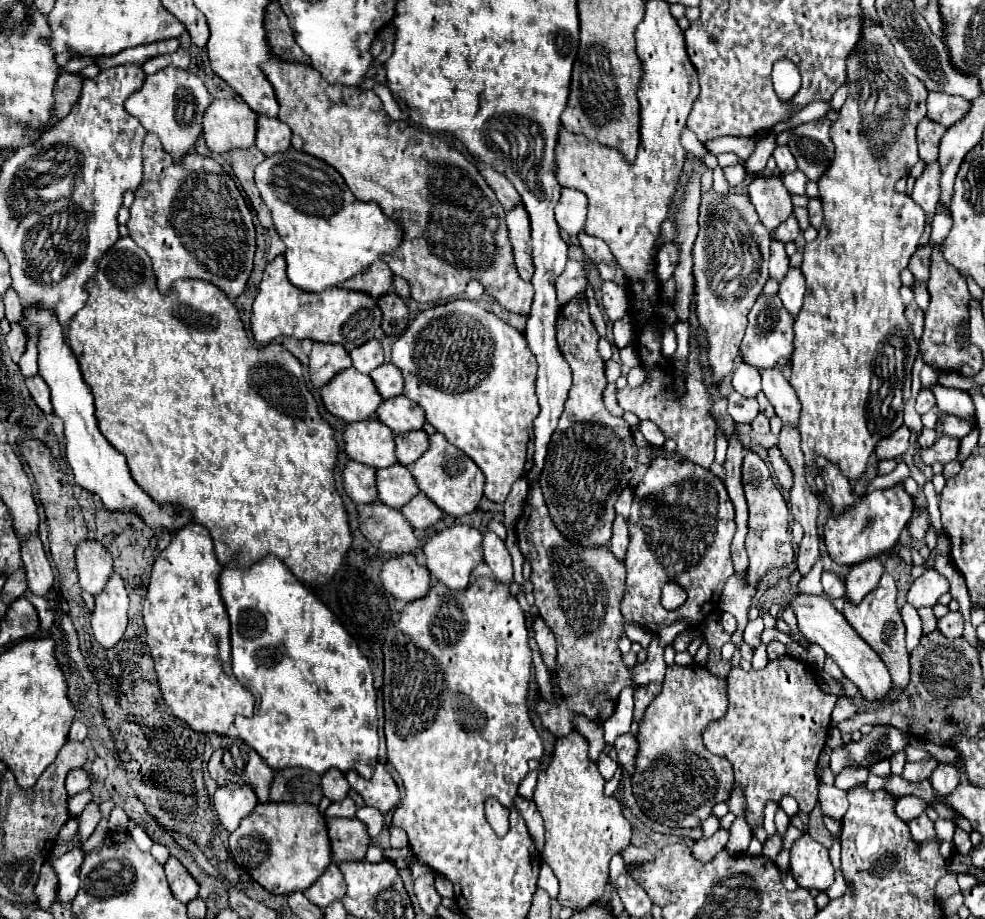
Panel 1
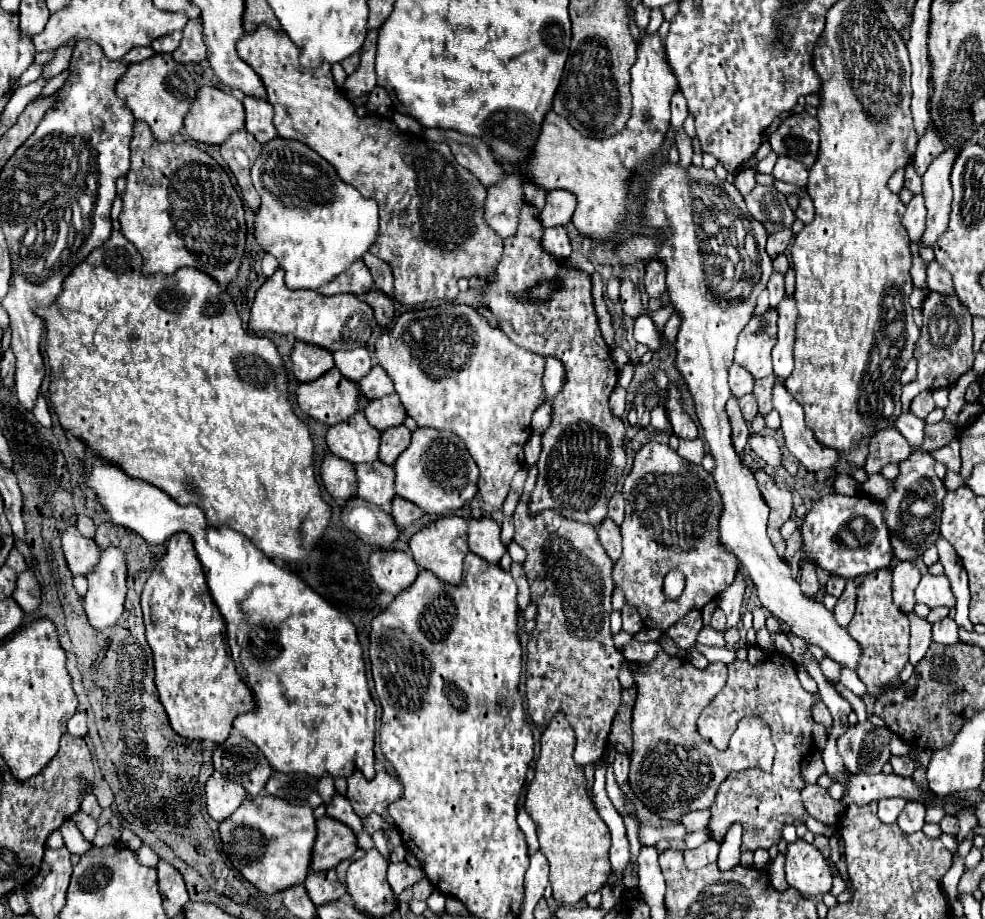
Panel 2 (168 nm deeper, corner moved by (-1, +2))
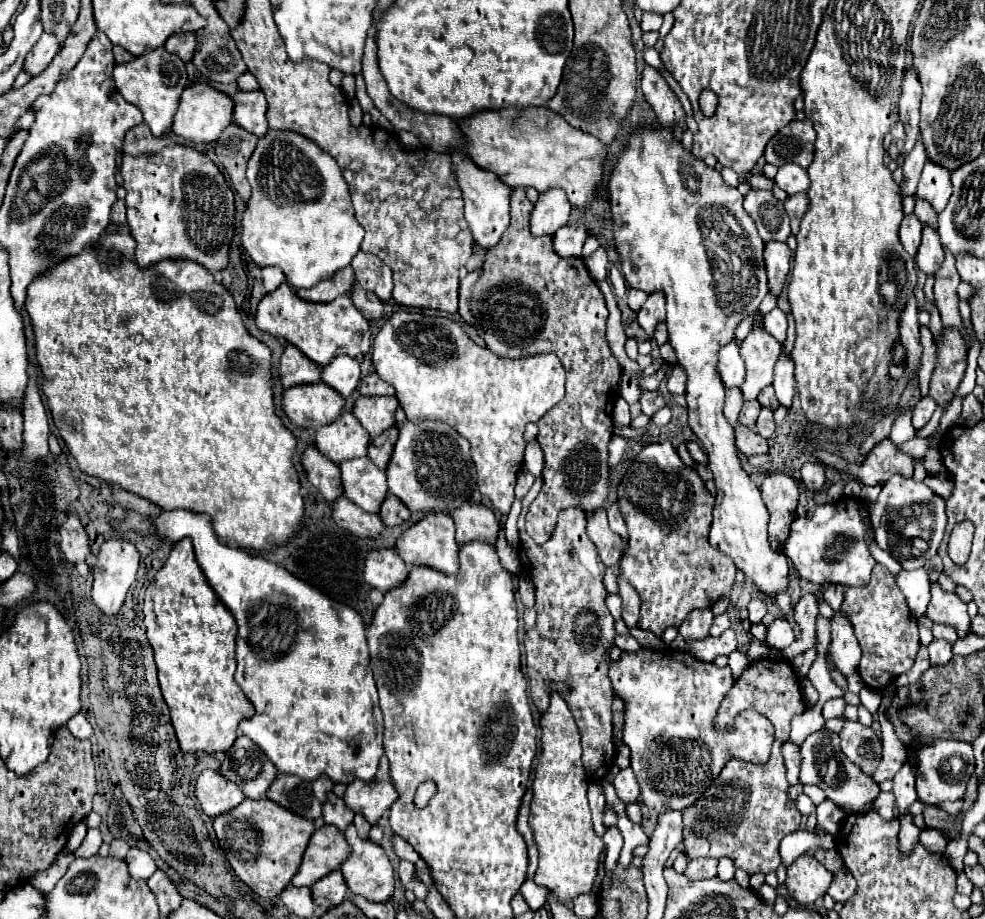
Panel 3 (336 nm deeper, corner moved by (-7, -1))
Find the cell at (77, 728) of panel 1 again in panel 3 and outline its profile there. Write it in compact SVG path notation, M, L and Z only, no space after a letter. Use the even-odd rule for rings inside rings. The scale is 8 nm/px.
M78 712L76 716L72 716L66 726L68 726L68 730L76 738L90 738L92 736L92 726L90 726L90 722L88 722L88 718L86 718L84 712Z

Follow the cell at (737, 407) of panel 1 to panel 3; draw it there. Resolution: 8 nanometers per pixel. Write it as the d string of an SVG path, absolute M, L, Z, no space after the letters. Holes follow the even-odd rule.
M748 400L748 402L744 404L744 408L742 408L740 422L742 422L746 428L752 428L752 430L754 430L754 426L756 426L756 418L758 418L760 410L762 410L762 406L760 406L758 400Z

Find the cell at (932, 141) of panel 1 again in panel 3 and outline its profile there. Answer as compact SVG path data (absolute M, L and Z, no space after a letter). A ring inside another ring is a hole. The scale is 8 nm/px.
M926 160L922 178L918 182L916 196L928 200L936 212L942 212L948 204L948 198L952 196L952 184L950 184L950 170L942 168L940 164Z

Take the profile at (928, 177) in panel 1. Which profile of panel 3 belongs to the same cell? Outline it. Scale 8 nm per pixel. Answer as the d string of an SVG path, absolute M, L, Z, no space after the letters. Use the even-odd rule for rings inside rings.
M906 214L902 224L900 224L900 240L904 250L910 256L916 256L918 246L920 246L920 232L922 232L922 222L916 214Z

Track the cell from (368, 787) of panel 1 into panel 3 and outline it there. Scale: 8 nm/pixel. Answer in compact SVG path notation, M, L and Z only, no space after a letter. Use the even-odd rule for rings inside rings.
M354 780L352 784L348 784L348 790L344 794L346 806L362 814L370 824L376 824L396 798L398 792L390 780Z

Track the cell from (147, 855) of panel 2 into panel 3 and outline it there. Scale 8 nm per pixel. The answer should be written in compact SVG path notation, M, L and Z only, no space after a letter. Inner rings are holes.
M130 848L126 856L126 864L130 868L130 876L144 878L144 880L158 868L154 858L146 850L140 850L140 848Z

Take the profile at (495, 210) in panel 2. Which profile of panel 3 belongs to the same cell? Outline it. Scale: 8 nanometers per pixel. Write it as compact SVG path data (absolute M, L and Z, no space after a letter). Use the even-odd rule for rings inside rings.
M452 152L452 160L454 160L454 168L458 168L458 182L466 204L466 222L472 230L472 236L478 246L492 248L500 242L502 234L510 226L510 196L514 188L504 184L498 176L494 176L494 172L488 172L476 166L472 160L464 158L460 152Z

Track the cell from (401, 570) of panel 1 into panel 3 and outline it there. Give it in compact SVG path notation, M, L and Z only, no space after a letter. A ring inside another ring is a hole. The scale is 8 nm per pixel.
M392 548L372 550L366 556L364 580L372 588L378 588L378 590L384 590L384 592L388 592L390 588L398 588L408 578L408 572L410 572L410 568L398 556L398 552L392 550Z

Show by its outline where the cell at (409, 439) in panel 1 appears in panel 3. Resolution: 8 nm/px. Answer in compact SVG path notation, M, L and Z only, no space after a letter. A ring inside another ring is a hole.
M394 426L394 428L388 428L388 430L382 432L380 436L372 438L368 456L372 458L372 462L374 462L378 468L382 468L382 470L388 468L388 462L390 462L390 458L392 458L396 440L398 440L398 428L396 428L396 426Z

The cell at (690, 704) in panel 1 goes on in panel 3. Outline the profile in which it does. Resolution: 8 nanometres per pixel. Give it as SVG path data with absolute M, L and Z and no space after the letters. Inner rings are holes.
M646 650L622 652L618 662L610 664L610 680L616 694L624 700L624 744L630 746L630 766L640 782L642 802L652 808L656 814L666 810L684 810L694 806L702 798L706 788L720 776L722 768L730 758L748 760L752 764L766 764L774 744L774 726L772 722L755 710L743 711L736 716L736 732L720 736L714 732L714 716L720 708L720 702L732 688L732 670L730 666L716 668L714 664L696 660L686 652L678 650Z

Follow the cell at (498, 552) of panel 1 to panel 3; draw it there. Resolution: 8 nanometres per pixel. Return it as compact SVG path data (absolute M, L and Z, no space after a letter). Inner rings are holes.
M466 502L462 504L462 508L452 512L452 518L456 522L456 542L460 546L474 540L496 546L500 522L496 520L494 512L484 504Z

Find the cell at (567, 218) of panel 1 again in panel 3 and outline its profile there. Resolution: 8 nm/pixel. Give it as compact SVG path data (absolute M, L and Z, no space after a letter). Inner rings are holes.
M552 188L550 192L540 194L538 202L534 204L534 212L530 216L530 230L536 236L542 236L542 234L552 236L558 228L568 224L570 210L572 206L568 202L566 192Z

